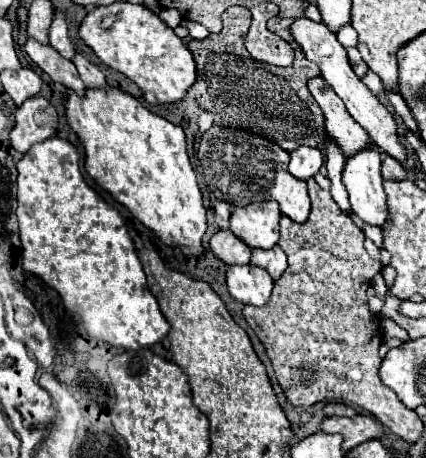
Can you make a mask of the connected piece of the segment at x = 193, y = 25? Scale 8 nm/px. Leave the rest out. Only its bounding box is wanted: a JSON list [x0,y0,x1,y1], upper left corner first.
[180,19,210,38]

